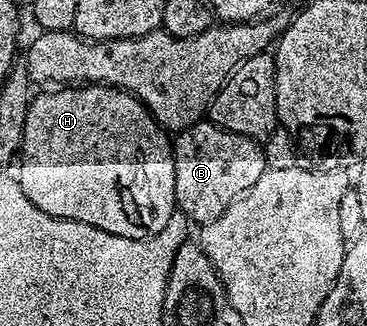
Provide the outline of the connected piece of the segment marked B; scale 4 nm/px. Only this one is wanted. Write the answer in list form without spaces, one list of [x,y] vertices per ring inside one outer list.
[[[207,119],[179,130],[171,142],[174,191],[179,212],[192,223],[218,219],[258,179],[266,168],[264,150],[253,138],[220,129]]]

